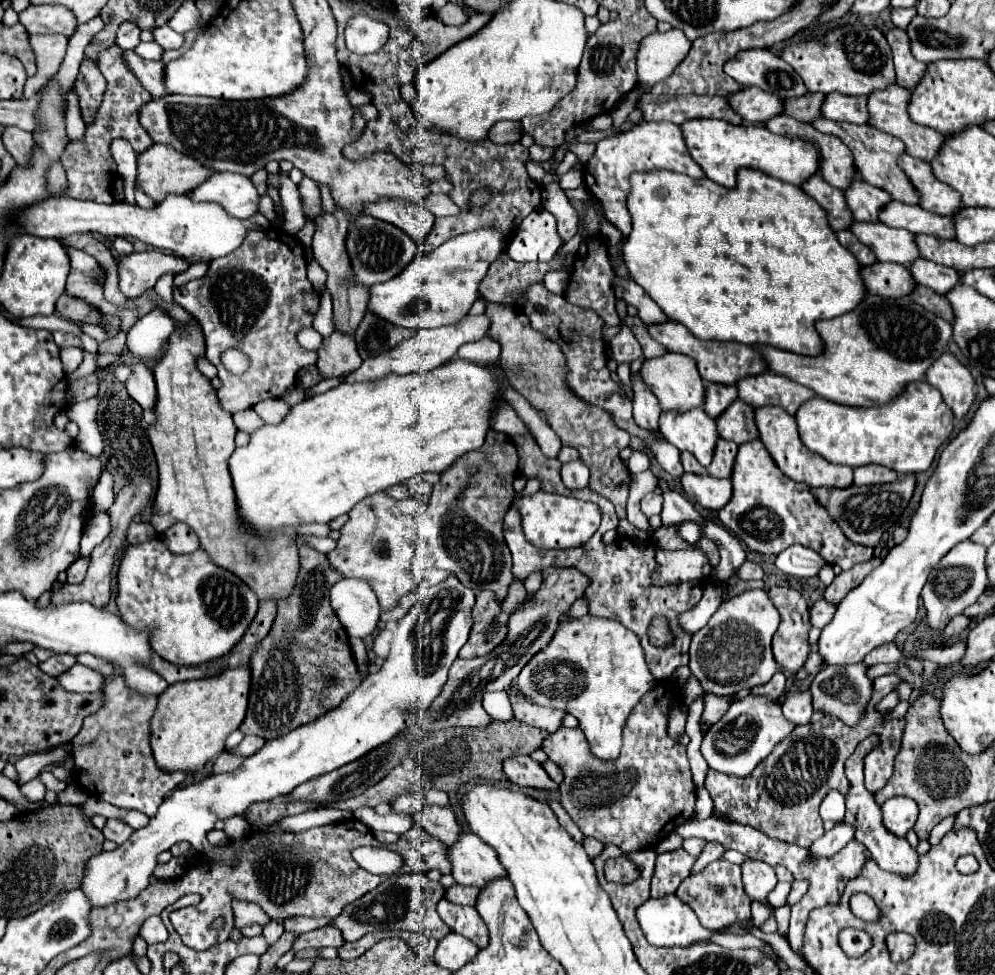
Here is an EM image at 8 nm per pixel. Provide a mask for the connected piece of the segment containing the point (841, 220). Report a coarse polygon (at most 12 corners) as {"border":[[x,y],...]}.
{"border":[[812,176],[802,190],[828,216],[832,230],[846,230],[852,214],[844,192]]}

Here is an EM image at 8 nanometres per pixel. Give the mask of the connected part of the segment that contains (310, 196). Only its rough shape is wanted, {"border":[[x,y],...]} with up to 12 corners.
{"border":[[304,176],[298,190],[304,214],[314,220],[320,214],[320,188]]}

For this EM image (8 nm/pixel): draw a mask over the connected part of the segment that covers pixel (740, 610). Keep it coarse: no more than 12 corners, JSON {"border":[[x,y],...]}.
{"border":[[764,590],[722,602],[694,632],[688,668],[730,696],[778,670],[780,616]]}

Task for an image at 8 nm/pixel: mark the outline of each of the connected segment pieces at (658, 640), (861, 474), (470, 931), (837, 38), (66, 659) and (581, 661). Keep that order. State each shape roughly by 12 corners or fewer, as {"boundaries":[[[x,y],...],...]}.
{"boundaries":[[[662,616],[652,620],[650,640],[664,648],[672,644],[674,636],[668,620]],[[876,464],[854,470],[858,486],[896,480],[896,472]],[[444,898],[436,910],[450,930],[468,936],[480,948],[488,928],[474,906]],[[842,24],[780,58],[810,92],[868,96],[896,78],[878,28]],[[50,656],[40,662],[42,672],[58,676],[74,664],[76,658]],[[564,614],[516,680],[572,714],[592,752],[620,754],[652,684],[618,620]]]}

